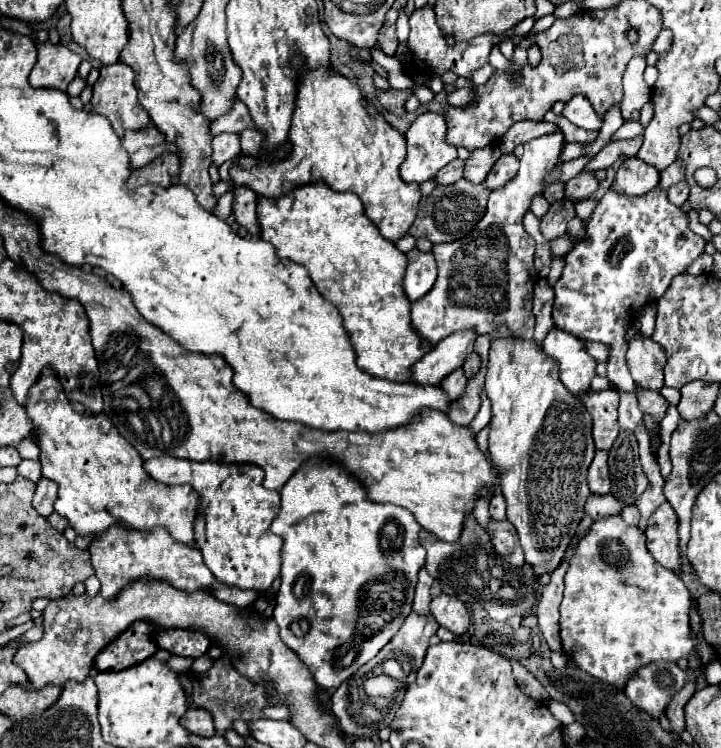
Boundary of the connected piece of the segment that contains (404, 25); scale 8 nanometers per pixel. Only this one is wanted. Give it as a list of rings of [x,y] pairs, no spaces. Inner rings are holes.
[[[401,11],[396,22],[396,35],[400,42],[406,43],[410,33],[410,26],[408,23],[408,16],[405,11]]]

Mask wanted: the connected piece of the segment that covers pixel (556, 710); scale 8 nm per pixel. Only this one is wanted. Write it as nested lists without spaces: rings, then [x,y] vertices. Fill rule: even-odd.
[[[550,700],[548,702],[548,708],[550,708],[550,712],[562,722],[562,724],[570,724],[574,718],[572,718],[572,712],[562,704],[562,702],[556,702],[556,700]]]

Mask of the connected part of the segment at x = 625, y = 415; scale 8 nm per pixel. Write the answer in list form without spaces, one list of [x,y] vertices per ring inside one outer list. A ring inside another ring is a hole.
[[[612,386],[612,390],[616,390],[618,396],[620,396],[620,408],[618,408],[620,428],[628,430],[628,432],[634,432],[636,424],[642,424],[642,414],[640,414],[640,408],[638,408],[636,394],[624,392],[624,390],[616,388],[616,386]]]

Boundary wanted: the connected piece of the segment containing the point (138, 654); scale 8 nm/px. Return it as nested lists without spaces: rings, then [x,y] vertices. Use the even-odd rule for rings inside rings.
[[[134,622],[126,632],[122,632],[98,652],[94,668],[98,672],[126,670],[134,664],[144,662],[156,652],[156,646],[150,640],[152,632],[154,628],[148,622]]]

